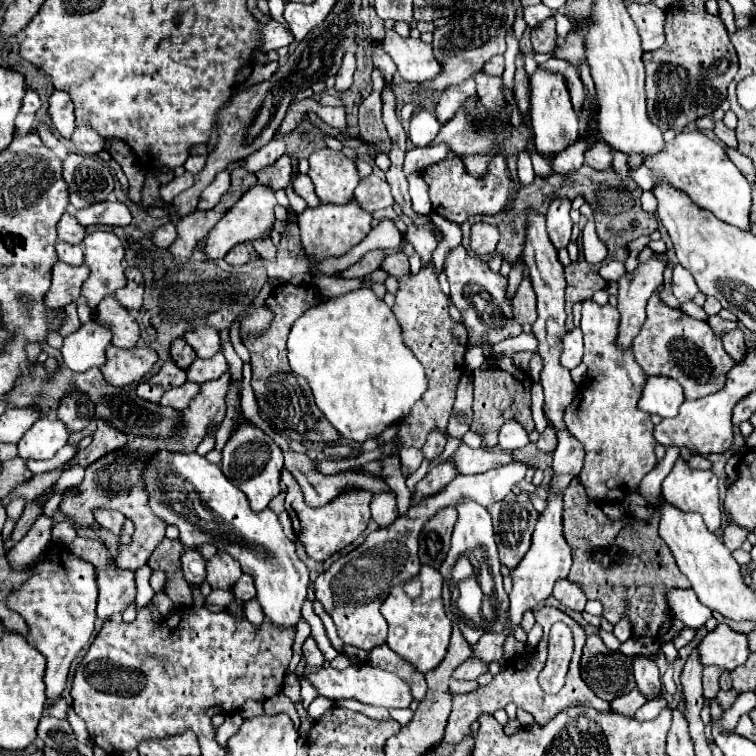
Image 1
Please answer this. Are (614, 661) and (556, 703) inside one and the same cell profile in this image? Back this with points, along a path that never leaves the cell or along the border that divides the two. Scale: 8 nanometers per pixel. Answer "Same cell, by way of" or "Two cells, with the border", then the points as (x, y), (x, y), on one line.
Two cells, with the border (587, 637), (580, 662), (582, 680), (590, 687), (593, 695), (610, 703)

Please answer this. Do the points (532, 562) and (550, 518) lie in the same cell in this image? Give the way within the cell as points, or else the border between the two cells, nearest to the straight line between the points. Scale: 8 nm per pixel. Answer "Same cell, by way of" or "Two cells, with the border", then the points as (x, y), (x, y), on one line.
Same cell, by way of (547, 543)

